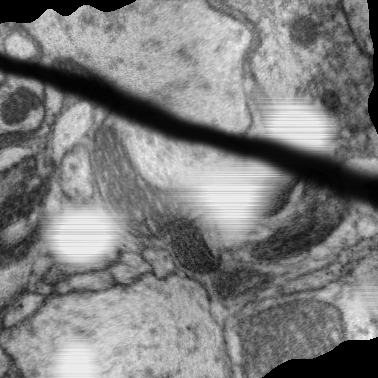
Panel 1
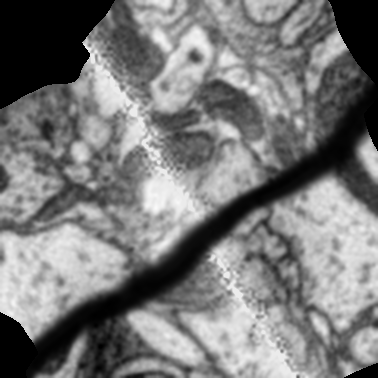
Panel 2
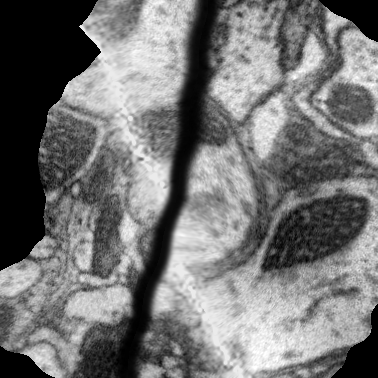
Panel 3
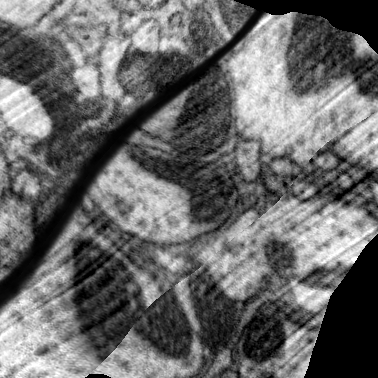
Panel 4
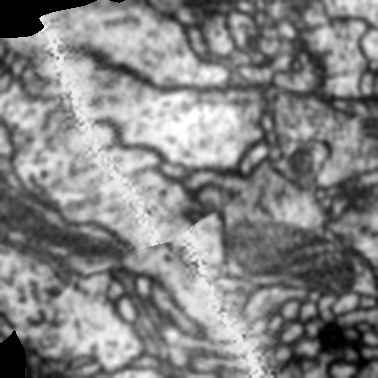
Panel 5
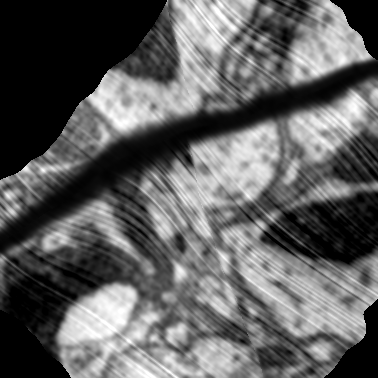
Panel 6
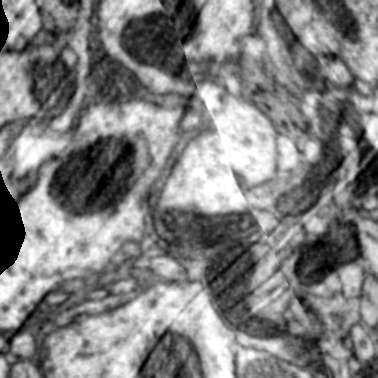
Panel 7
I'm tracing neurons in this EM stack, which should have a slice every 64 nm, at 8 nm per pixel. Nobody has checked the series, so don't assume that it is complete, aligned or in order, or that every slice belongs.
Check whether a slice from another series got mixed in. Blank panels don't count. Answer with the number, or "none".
5

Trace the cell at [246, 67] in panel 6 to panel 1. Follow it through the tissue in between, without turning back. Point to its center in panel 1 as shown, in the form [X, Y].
[92, 281]

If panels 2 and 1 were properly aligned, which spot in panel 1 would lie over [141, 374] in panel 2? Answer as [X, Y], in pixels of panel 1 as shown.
[42, 102]

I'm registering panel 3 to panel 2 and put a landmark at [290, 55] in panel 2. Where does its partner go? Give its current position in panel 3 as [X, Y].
[54, 233]

